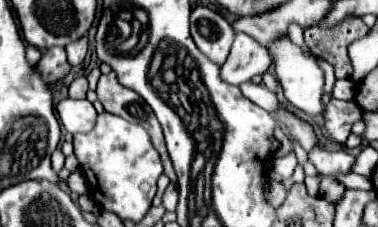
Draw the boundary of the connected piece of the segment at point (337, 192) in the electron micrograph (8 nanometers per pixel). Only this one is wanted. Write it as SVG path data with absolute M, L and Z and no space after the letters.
M319 175L319 179L321 179L319 195L321 195L323 199L327 199L329 203L337 205L337 203L341 201L341 195L343 195L343 191L345 191L345 185L341 185L341 183L339 183L335 177L331 177L331 175Z

